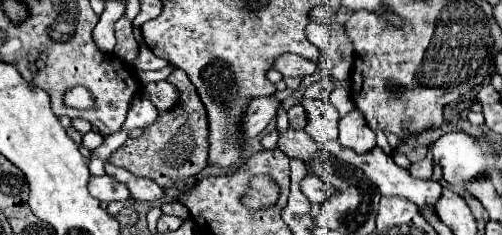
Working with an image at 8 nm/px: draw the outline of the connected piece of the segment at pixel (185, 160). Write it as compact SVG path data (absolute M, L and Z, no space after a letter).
M174 69L172 75L166 79L178 89L178 105L174 109L162 113L158 111L158 119L154 125L144 127L140 137L128 139L122 147L118 147L108 163L118 165L128 169L134 175L142 175L148 179L158 181L160 187L176 187L176 185L186 185L192 177L196 177L208 163L208 121L206 121L206 109L186 77L184 71Z

